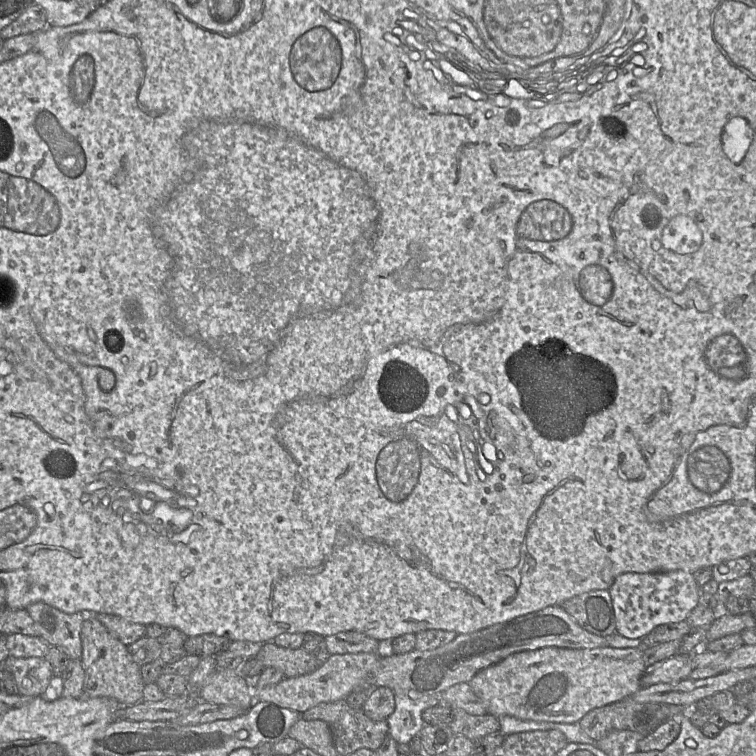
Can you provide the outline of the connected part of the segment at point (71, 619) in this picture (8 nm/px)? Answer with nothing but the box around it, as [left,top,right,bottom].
[26,602,87,660]

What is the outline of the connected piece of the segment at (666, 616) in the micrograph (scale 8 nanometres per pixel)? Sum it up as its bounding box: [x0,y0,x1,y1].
[608,570,701,639]

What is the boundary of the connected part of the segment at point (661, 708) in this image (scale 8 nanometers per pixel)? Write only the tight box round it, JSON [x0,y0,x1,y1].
[578,698,671,741]

